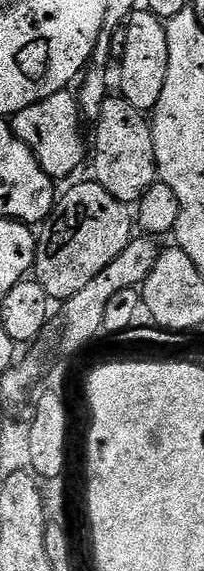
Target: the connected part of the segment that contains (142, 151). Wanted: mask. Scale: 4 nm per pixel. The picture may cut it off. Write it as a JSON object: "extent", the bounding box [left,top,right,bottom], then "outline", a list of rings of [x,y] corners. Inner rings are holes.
{"extent":[92,94,158,206],"outline":[[[121,94],[107,95],[104,106],[100,106],[92,136],[93,179],[112,198],[127,206],[137,205],[144,194],[158,180],[156,150],[152,146],[150,120],[143,112],[130,105]],[[95,127],[95,128],[94,128]]]}

